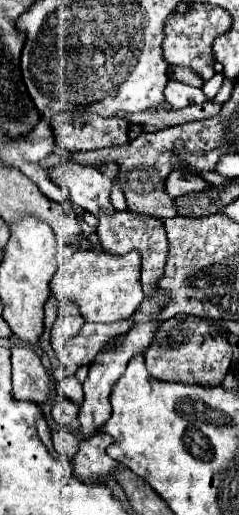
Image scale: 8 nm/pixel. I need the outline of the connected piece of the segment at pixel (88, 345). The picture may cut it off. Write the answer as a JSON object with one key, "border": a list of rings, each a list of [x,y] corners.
{"border":[[[131,317],[115,323],[85,323],[81,331],[65,343],[65,347],[55,355],[53,375],[57,381],[69,379],[83,365],[91,365],[101,351],[101,347],[117,333],[131,331],[135,323]]]}

